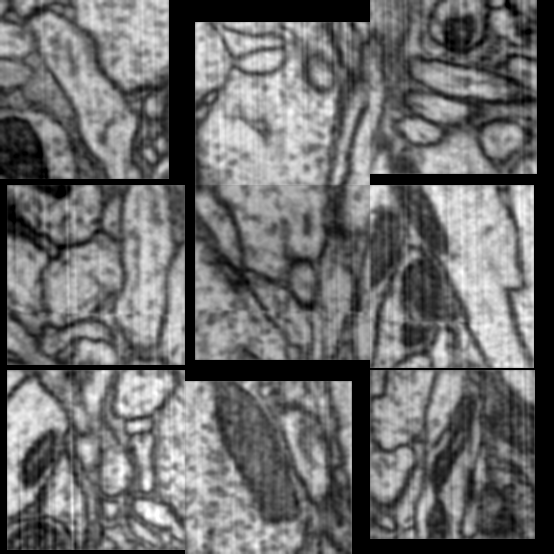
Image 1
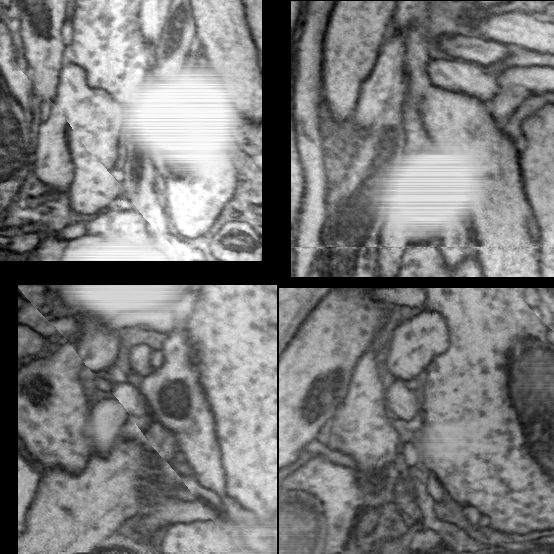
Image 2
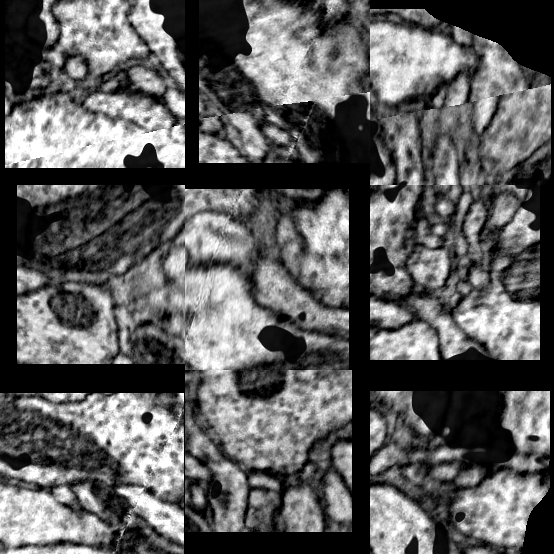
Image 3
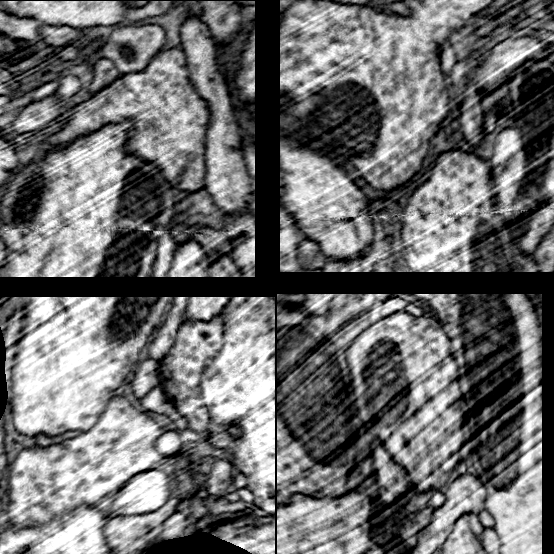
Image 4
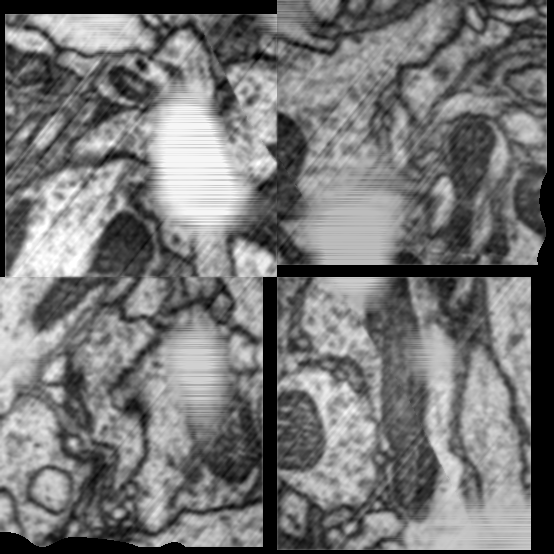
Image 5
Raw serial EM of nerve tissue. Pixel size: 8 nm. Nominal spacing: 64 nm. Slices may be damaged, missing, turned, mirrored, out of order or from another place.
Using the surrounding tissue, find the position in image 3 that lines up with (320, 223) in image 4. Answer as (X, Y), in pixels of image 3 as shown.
(193, 300)

